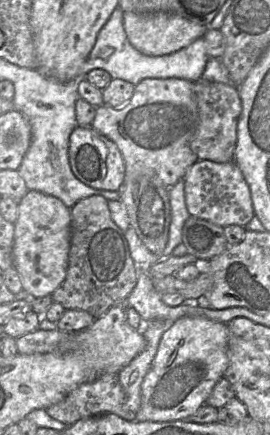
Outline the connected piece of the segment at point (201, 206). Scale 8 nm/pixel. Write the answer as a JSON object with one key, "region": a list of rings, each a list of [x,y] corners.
{"region":[[[210,160],[195,162],[184,175],[184,194],[191,216],[223,228],[229,225],[244,227],[254,216],[249,186],[234,160],[224,163]]]}

